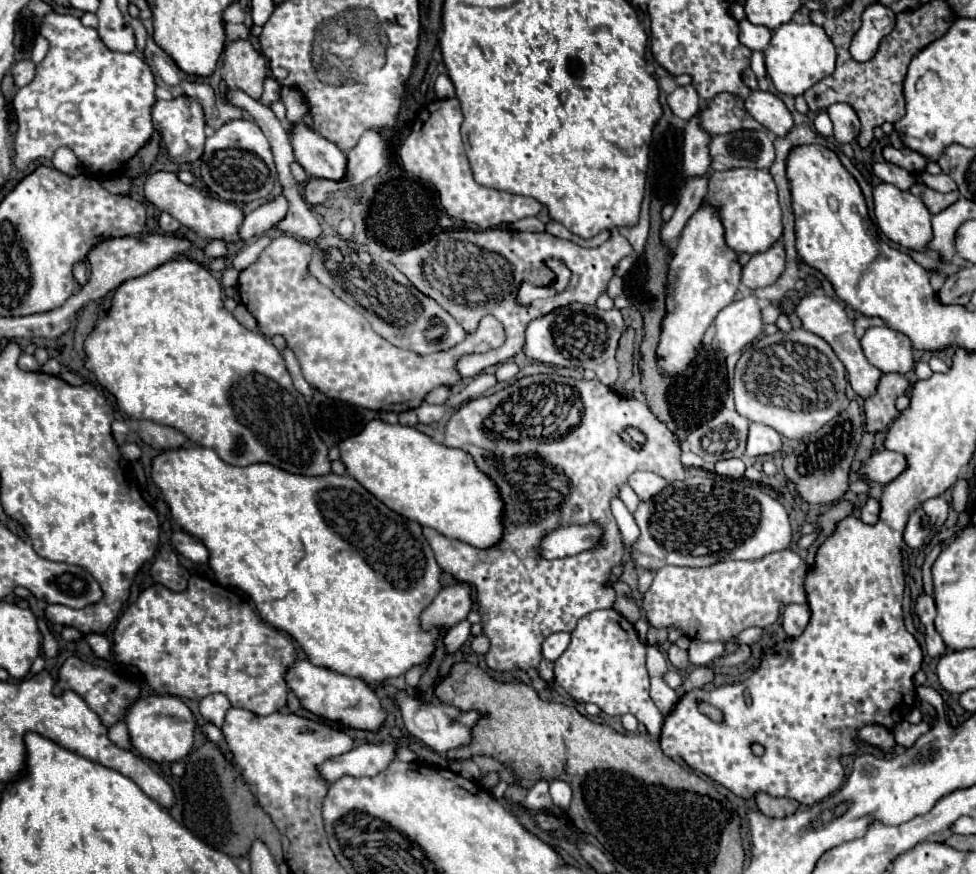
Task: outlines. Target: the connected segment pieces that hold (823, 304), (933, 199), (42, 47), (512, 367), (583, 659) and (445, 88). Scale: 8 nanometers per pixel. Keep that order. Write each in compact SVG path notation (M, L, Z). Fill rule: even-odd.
M816 288L796 304L796 314L798 314L804 330L808 330L808 332L812 332L812 334L816 334L820 338L824 338L832 346L832 350L836 352L836 356L840 358L840 362L846 366L846 372L850 376L850 384L856 390L856 394L860 394L862 398L872 396L874 388L878 386L878 380L880 380L882 372L878 368L874 368L866 360L866 356L864 356L864 352L860 348L860 342L854 336L854 324L848 318L847 313L844 312L843 303L830 298L820 288Z
M916 182L916 184L910 188L910 192L912 192L914 196L918 196L918 198L926 204L926 208L928 208L932 214L938 214L940 210L948 208L950 204L954 204L954 202L960 198L958 192L942 194L942 192L936 192L936 190L932 190L932 188L920 184L920 182Z
M38 36L38 38L36 38L36 44L34 44L34 48L32 48L32 62L34 62L34 64L42 62L44 56L46 56L46 52L48 52L48 40L46 40L44 36Z
M504 362L504 364L500 364L500 366L496 368L494 376L496 376L498 382L506 382L506 380L514 378L514 376L518 374L518 370L520 370L520 368L518 368L514 362Z
M594 610L582 616L572 630L572 640L554 662L554 680L578 702L594 702L608 716L634 714L646 724L648 734L660 736L664 718L650 700L650 678L646 670L646 646L638 640L634 626L616 610Z
M440 74L434 82L434 92L438 98L452 98L454 96L454 86L446 74Z

